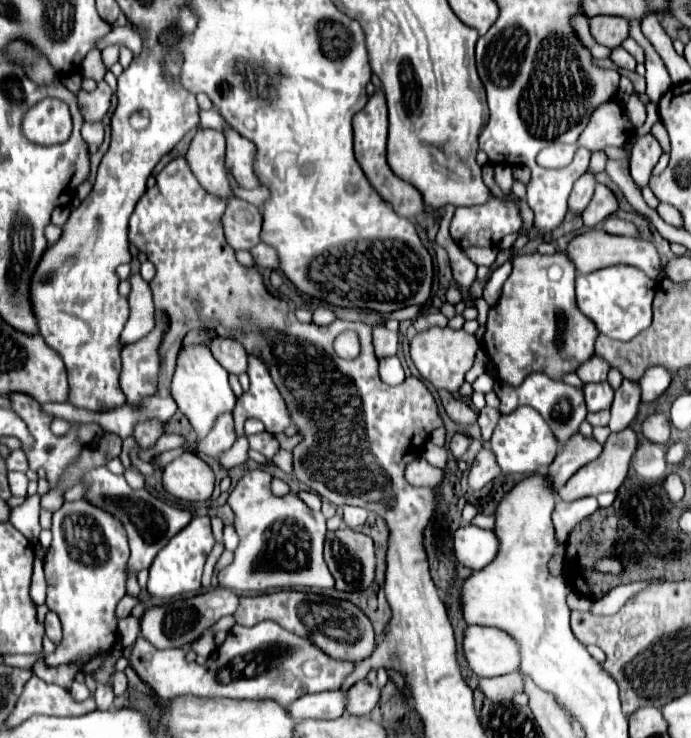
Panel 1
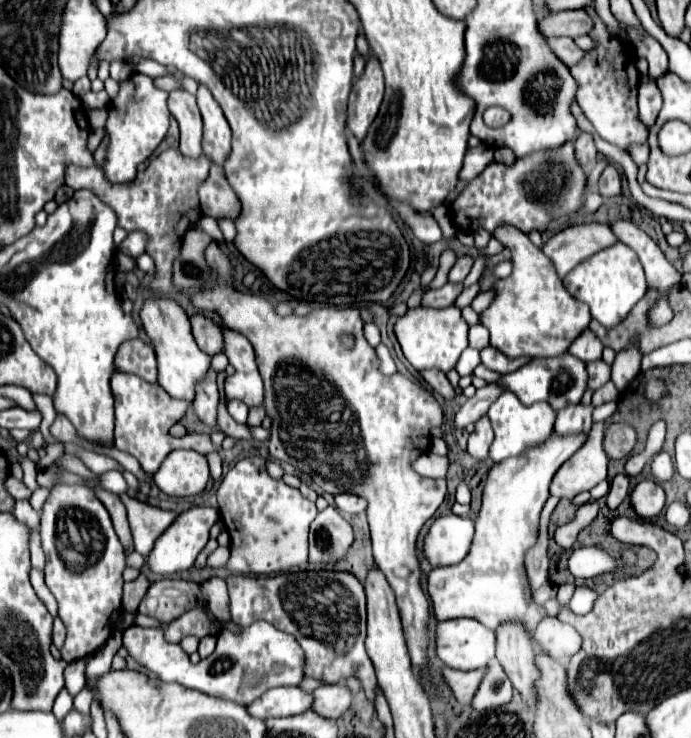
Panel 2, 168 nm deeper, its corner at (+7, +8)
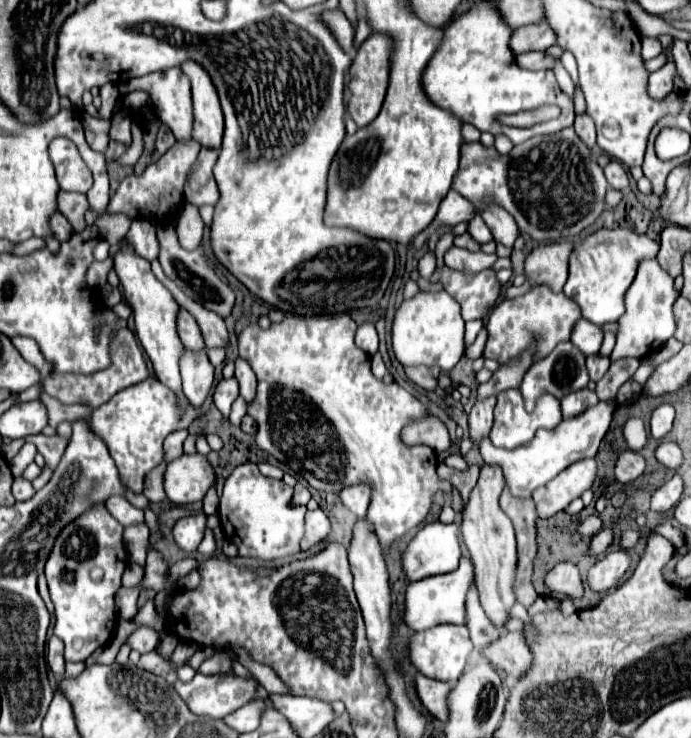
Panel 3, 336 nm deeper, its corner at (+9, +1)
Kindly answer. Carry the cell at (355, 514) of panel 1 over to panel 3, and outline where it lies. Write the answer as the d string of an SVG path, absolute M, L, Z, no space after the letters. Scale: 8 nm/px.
M349 485L341 493L341 501L355 513L357 517L365 517L369 501L371 501L371 487L369 485Z

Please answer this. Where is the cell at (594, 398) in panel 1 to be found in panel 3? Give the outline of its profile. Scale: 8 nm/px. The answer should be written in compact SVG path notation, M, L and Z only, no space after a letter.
M599 353L595 357L587 357L587 369L589 369L589 377L593 381L599 381L605 375L609 365L611 365L611 359L609 357L601 357Z

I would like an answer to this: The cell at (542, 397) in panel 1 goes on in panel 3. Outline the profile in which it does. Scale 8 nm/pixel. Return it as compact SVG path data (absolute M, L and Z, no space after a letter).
M563 341L547 357L543 357L537 363L531 365L531 369L525 373L525 379L523 379L519 389L521 389L523 397L525 397L527 409L531 411L535 401L541 395L551 393L557 399L563 399L565 395L569 395L569 393L573 393L577 389L583 389L587 383L589 383L589 373L587 373L587 367L585 367L583 353L579 353L579 349L575 349L575 345L571 345L571 341Z

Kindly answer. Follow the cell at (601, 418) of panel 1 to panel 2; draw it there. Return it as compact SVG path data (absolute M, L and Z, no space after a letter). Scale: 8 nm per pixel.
M607 382L603 388L599 388L599 390L593 394L591 404L597 408L597 406L601 406L601 404L605 404L605 402L615 402L617 398L619 398L619 390L613 386L613 382Z

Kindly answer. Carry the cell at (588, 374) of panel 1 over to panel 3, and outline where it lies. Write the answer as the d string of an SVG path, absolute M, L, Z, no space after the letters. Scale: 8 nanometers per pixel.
M579 319L575 323L575 329L571 331L571 343L579 347L585 355L595 355L601 349L603 341L603 331L601 327L589 323L587 319Z

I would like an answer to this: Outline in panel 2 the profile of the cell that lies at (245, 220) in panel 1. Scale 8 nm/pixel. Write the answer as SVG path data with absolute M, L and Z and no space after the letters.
M211 166L209 178L199 188L199 200L205 216L215 220L231 220L235 222L241 214L241 202L233 188L229 186L221 168Z

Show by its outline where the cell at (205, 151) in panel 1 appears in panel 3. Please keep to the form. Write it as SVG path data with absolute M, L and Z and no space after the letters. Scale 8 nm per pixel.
M171 67L159 73L149 73L143 77L135 77L126 82L119 82L117 84L121 95L127 94L135 89L149 93L151 97L151 105L155 107L157 117L173 131L173 135L179 141L185 141L191 137L191 127L193 127L193 107L191 107L191 85L185 77L185 73L181 71L181 67Z

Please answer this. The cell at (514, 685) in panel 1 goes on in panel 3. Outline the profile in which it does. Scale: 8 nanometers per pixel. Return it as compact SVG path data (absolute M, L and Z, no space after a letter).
M417 675L415 689L417 689L417 697L423 703L423 707L437 721L447 721L447 695L451 691L451 685L443 683L443 681L429 679L425 675Z

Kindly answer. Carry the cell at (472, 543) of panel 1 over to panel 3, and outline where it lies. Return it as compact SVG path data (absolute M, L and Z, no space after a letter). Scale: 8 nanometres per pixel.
M439 521L427 523L407 545L407 549L401 555L401 567L409 581L419 581L431 575L441 575L457 569L461 559L461 547L459 547L459 527L455 523L445 525Z

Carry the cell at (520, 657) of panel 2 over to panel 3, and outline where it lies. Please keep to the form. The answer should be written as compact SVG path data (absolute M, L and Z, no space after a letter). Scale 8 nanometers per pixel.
M485 463L481 467L481 475L475 489L471 491L469 503L463 513L463 523L461 523L463 541L475 565L475 579L479 587L481 605L499 629L507 621L507 611L515 603L513 579L515 579L515 567L517 567L515 531L513 531L511 519L499 507L499 495L503 487L505 487L505 481L503 481L503 471L499 469L499 465Z

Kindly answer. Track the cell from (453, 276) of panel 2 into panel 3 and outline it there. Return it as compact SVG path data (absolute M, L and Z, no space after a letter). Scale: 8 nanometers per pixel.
M449 247L445 251L445 265L459 269L459 271L465 271L465 273L479 273L487 267L493 267L493 263L497 259L496 253L487 254L483 251L471 253L471 251L465 251L459 247Z

